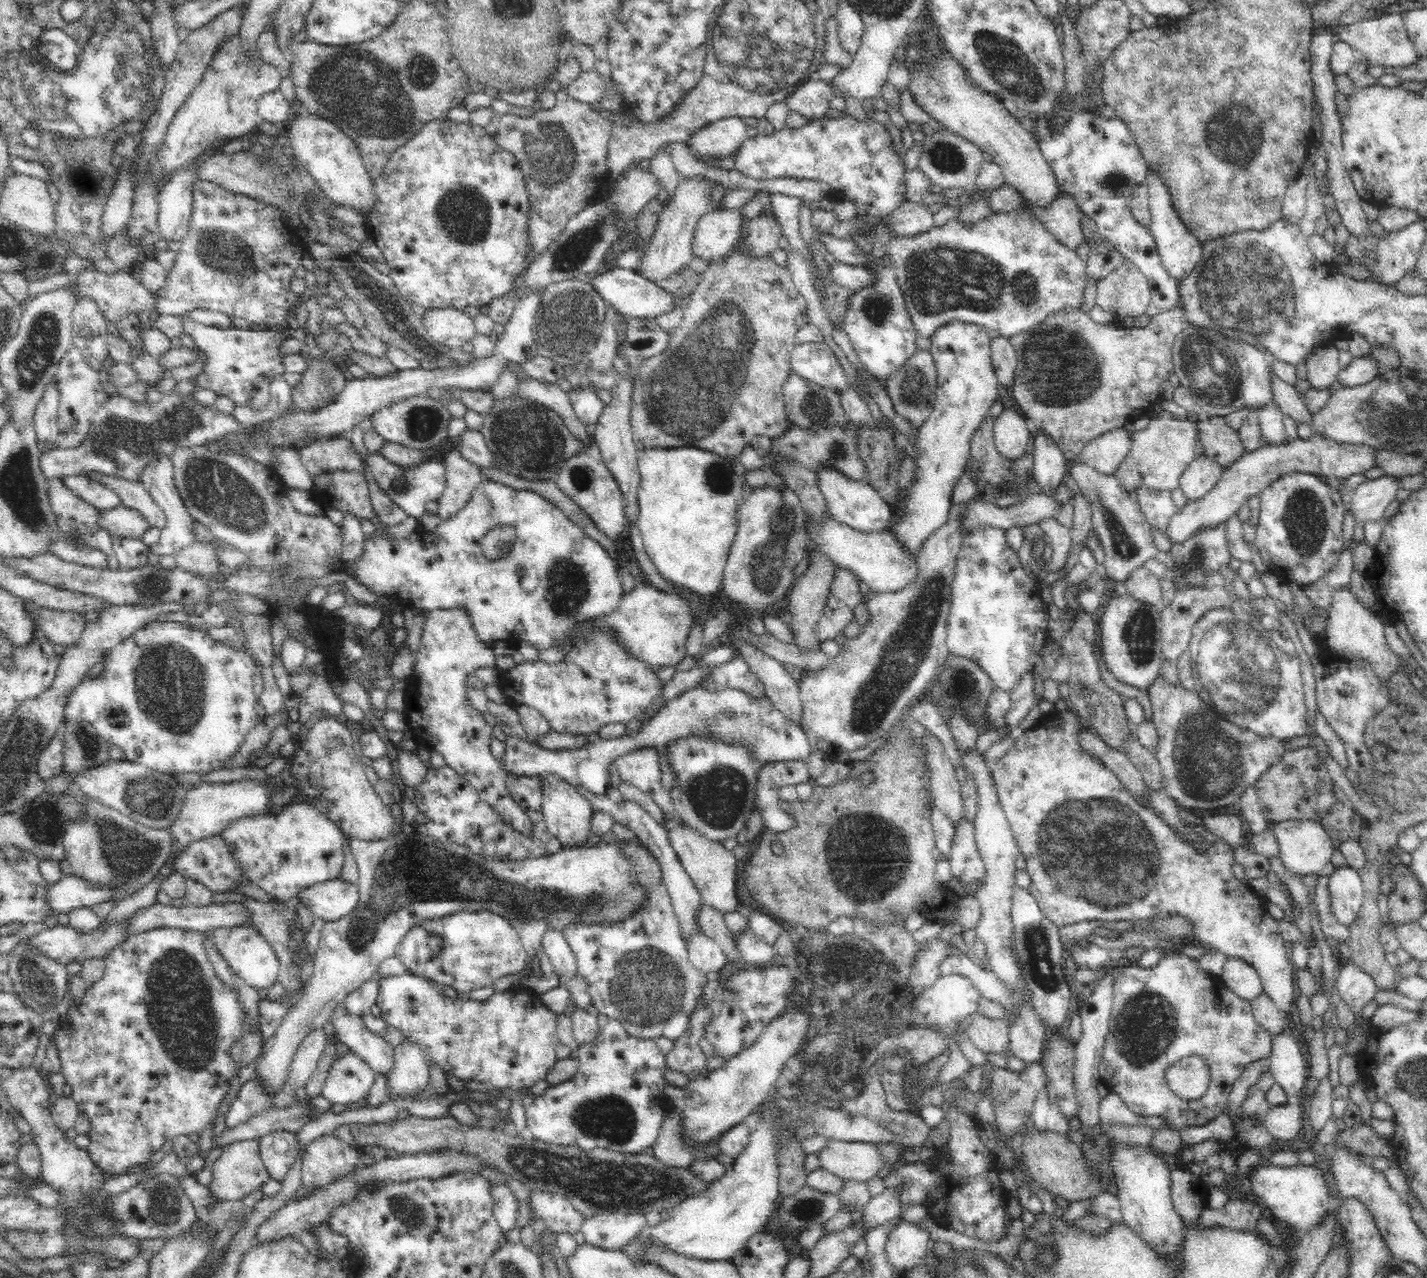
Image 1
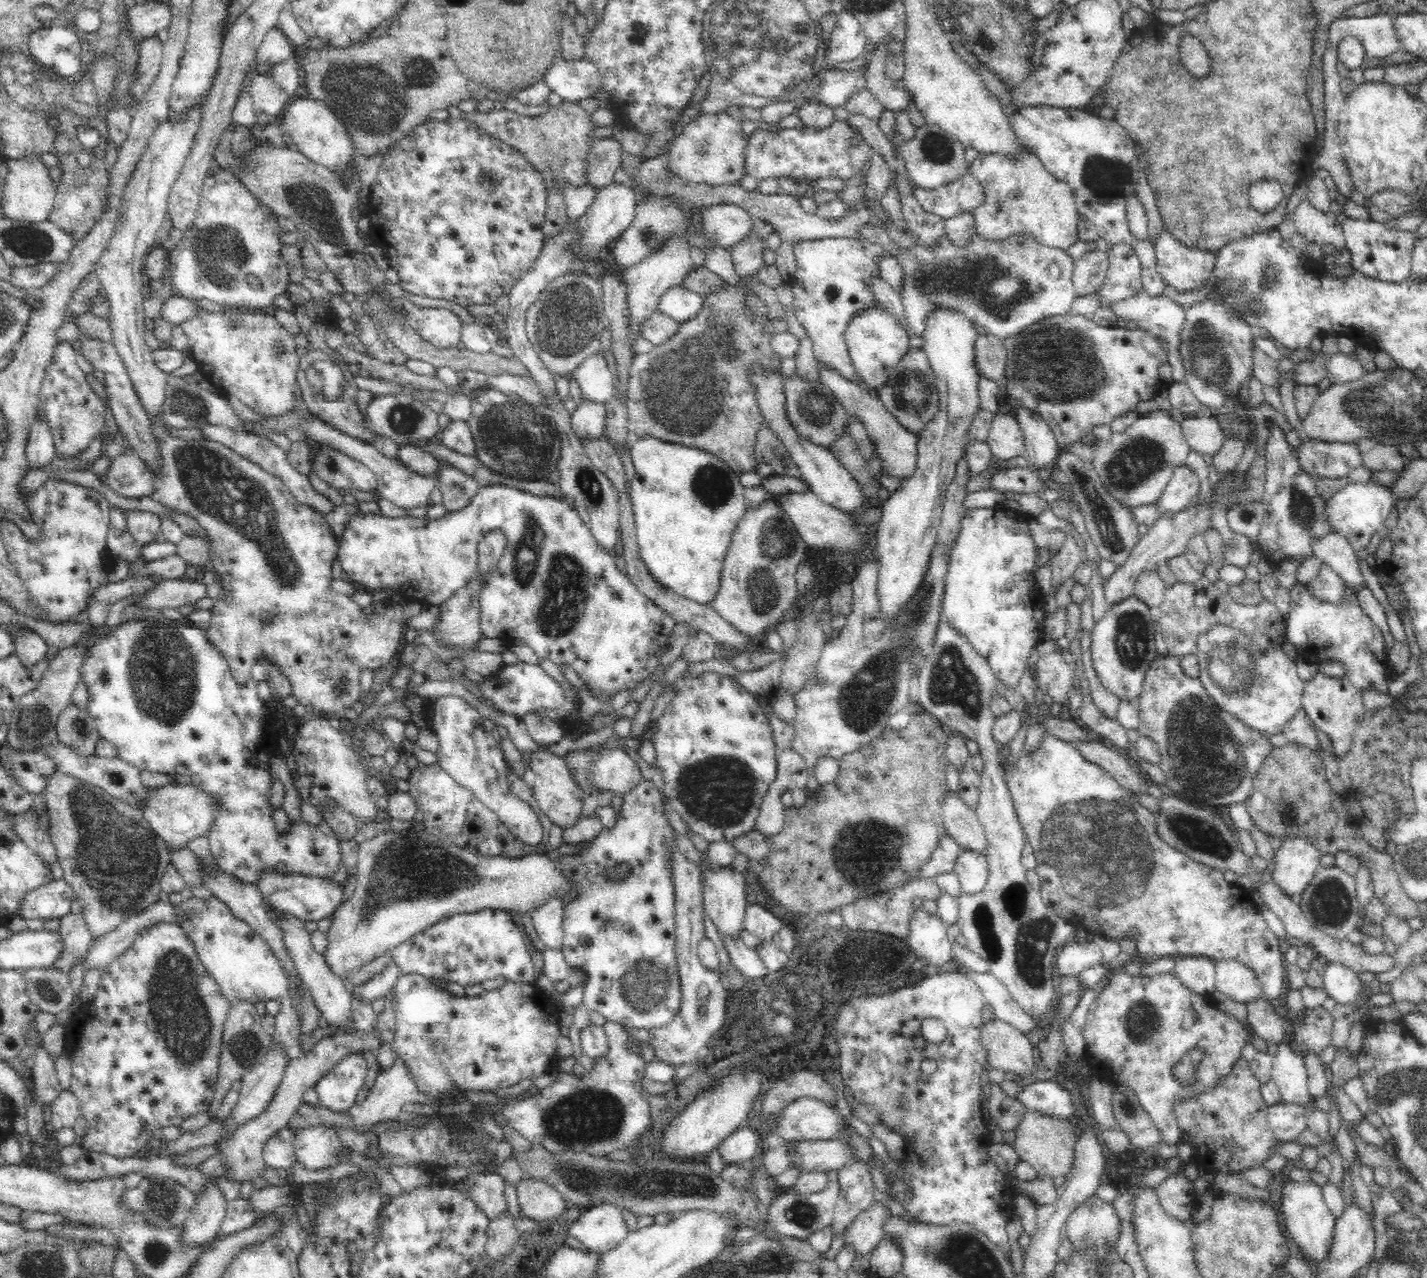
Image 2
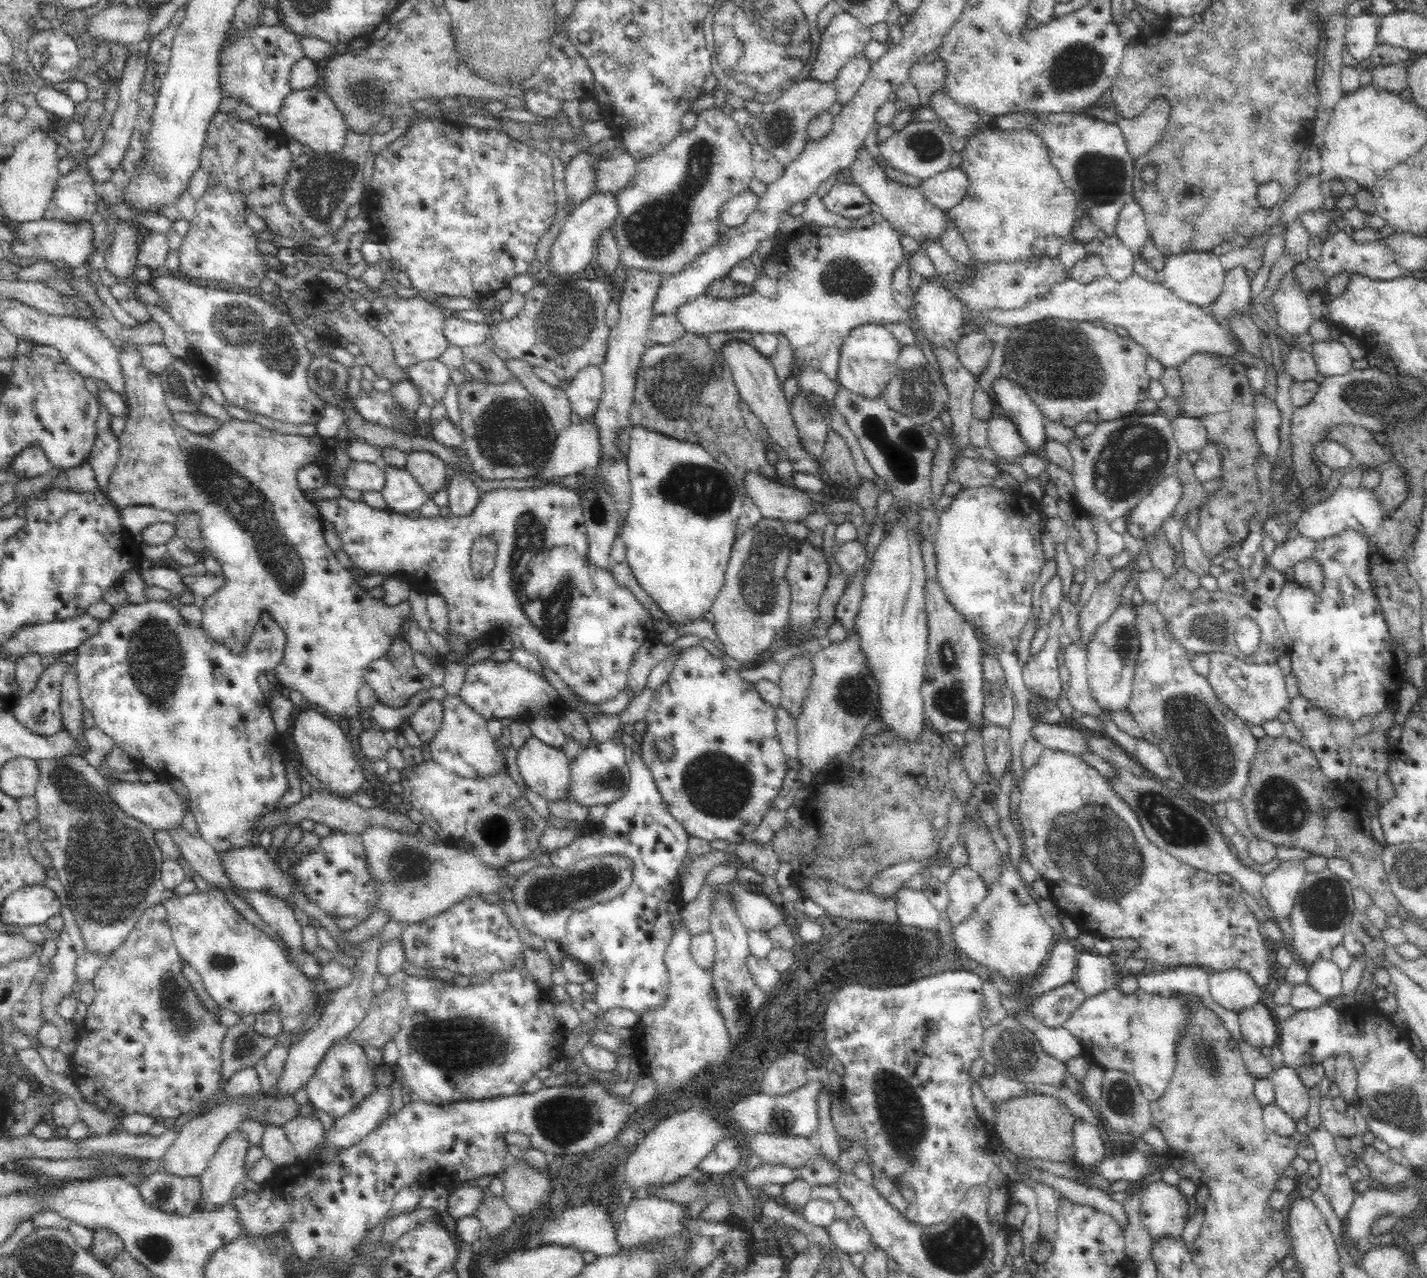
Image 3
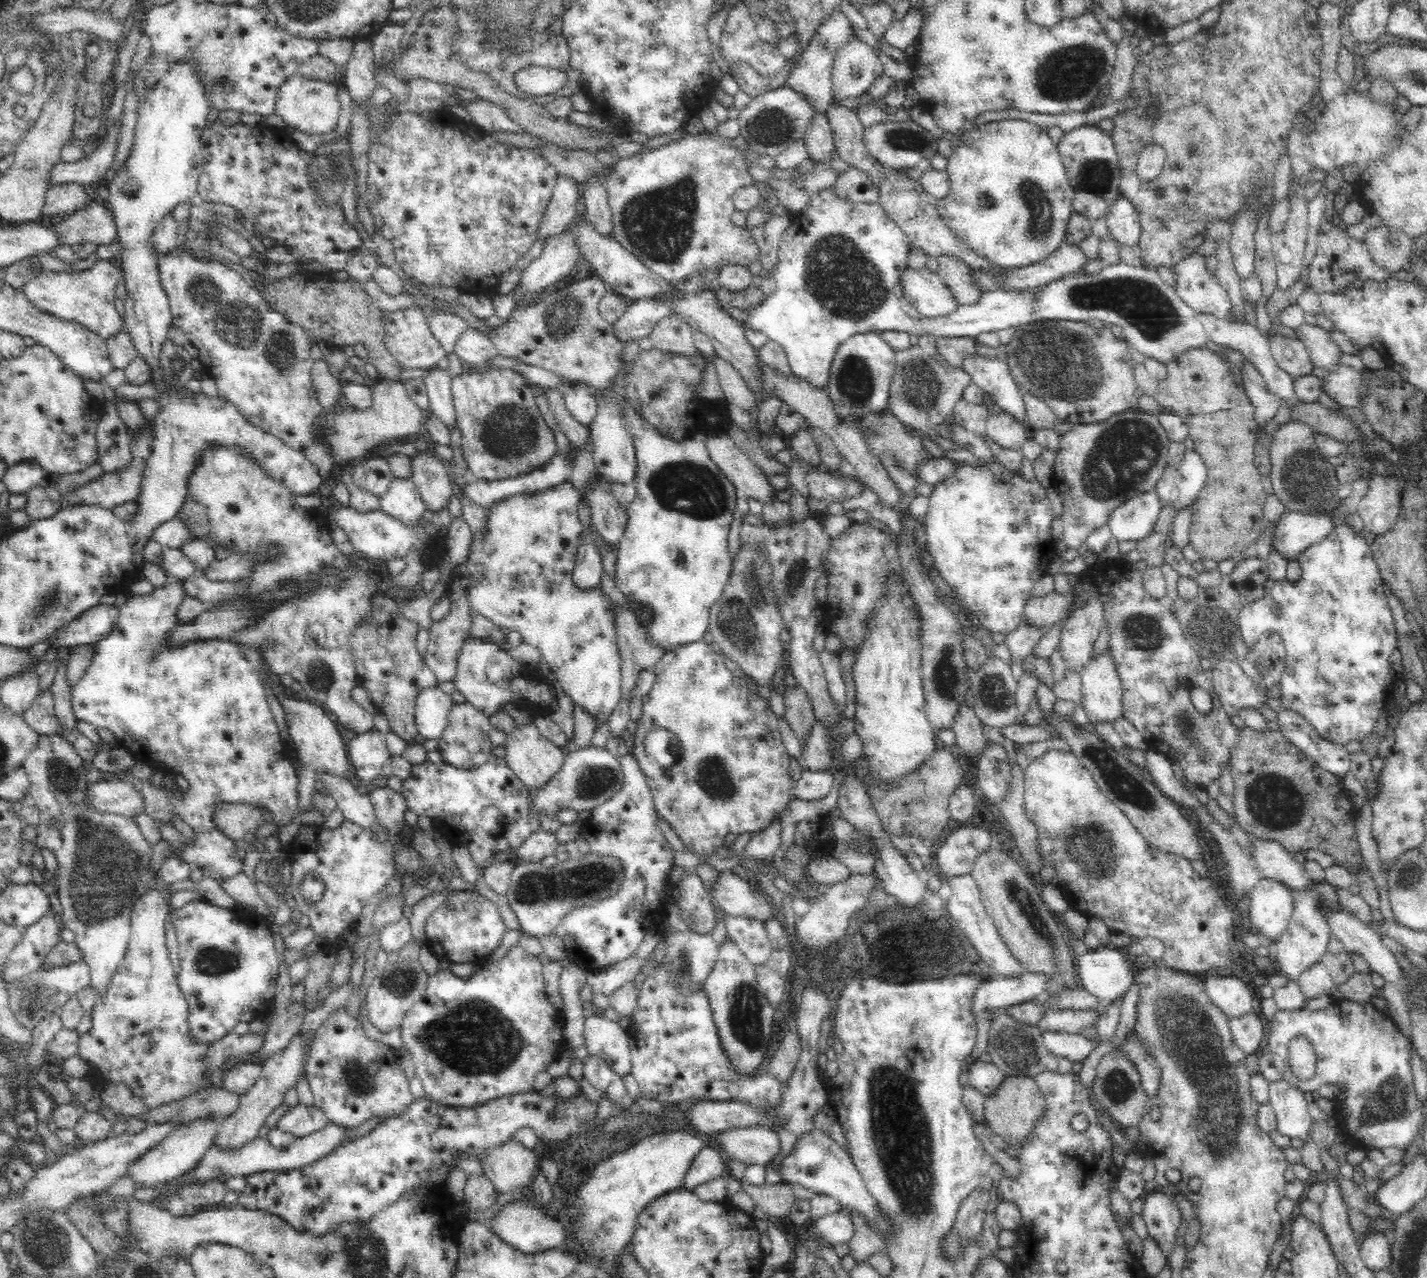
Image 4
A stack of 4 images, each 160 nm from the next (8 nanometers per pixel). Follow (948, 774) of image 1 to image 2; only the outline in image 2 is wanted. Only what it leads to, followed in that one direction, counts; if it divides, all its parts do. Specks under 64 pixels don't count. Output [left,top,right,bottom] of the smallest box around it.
[943,790,987,856]

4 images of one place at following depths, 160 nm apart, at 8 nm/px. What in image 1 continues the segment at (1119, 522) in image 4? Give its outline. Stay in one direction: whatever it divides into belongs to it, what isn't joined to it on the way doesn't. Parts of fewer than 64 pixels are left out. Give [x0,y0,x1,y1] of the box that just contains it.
[1178,453,1223,501]

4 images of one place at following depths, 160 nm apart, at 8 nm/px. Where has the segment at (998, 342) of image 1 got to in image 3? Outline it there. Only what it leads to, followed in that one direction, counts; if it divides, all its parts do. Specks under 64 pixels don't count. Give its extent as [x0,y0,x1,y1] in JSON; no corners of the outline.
[953,332,994,377]

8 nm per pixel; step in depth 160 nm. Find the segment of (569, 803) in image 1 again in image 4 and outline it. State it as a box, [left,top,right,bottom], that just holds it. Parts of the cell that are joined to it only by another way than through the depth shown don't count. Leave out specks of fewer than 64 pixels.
[503,720,566,789]

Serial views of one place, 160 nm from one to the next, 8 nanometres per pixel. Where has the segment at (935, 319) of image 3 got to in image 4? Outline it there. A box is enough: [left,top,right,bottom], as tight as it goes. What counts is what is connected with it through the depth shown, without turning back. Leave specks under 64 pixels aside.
[898,265,958,317]

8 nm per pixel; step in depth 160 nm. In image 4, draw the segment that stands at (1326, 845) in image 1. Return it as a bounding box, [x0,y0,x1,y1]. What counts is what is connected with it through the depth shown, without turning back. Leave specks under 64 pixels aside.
[1247,878,1293,945]

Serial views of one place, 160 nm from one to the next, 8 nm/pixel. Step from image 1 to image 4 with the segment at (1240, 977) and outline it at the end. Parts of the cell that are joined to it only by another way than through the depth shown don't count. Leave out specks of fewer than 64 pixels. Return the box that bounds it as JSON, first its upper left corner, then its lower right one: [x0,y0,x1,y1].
[1205,972,1256,1017]

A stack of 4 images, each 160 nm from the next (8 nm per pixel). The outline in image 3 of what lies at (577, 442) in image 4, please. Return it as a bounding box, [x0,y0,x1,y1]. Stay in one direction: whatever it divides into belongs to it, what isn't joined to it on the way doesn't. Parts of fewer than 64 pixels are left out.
[506,360,572,432]

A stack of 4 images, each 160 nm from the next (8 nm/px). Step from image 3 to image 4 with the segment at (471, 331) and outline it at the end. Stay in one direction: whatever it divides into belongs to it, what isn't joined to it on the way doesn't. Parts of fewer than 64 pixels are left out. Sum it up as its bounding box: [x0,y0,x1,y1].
[426,310,468,354]

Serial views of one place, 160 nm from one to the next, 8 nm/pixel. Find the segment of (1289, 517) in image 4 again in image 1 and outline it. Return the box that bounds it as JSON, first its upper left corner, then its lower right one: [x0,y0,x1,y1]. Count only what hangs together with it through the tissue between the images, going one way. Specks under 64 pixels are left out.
[1348,475,1399,526]

